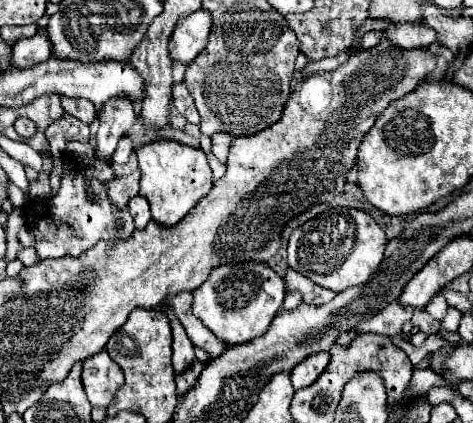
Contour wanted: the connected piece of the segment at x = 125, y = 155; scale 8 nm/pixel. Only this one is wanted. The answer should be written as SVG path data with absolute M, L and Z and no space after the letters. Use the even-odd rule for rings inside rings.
M123 136L120 138L118 146L111 157L112 162L125 164L129 160L129 156L133 150L132 140L128 136Z

